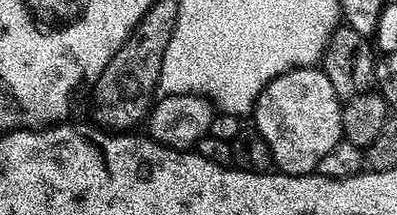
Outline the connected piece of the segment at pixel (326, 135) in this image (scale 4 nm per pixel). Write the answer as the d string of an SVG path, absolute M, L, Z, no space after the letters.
M296 67L264 87L254 108L254 126L270 145L272 162L286 175L311 175L318 161L342 141L341 96L316 67Z

